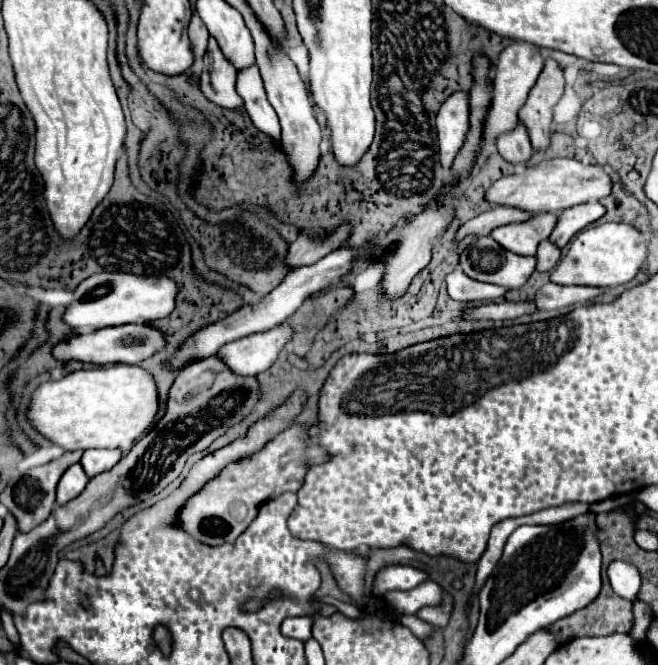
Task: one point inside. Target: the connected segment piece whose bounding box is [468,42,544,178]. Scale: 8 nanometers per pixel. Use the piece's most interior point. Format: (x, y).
(519, 64)

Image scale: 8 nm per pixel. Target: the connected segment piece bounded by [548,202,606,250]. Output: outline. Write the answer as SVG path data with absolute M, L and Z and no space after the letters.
M588 202L584 206L568 208L562 212L562 216L560 216L560 220L558 220L558 224L548 240L552 240L552 244L556 244L562 250L574 234L578 234L588 224L596 222L600 216L604 216L604 212L606 210L600 202Z

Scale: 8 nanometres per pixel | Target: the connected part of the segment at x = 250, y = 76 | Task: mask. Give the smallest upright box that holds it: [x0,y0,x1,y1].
[238,64,280,140]

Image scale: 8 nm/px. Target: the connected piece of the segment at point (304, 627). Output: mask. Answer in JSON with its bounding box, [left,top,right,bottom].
[280,616,312,640]

